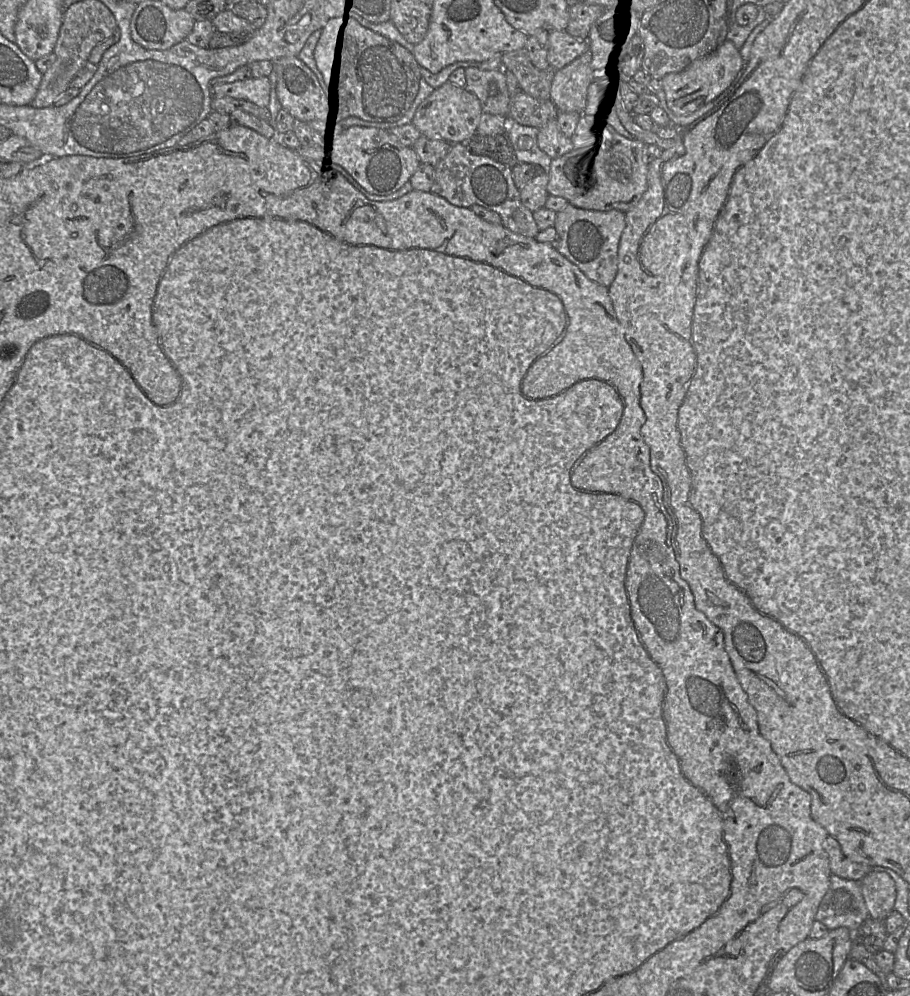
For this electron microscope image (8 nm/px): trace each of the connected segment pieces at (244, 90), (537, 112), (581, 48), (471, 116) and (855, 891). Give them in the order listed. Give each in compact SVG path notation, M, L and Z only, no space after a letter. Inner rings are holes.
M248 78L229 84L213 86L212 98L223 97L246 100L259 107L267 107L270 101L269 78Z
M519 90L515 95L510 96L506 117L535 126L546 119L553 118L556 109L551 99L537 99Z
M552 29L549 31L547 60L553 69L563 68L586 50L586 40L573 37L566 30Z
M447 81L440 87L433 88L433 92L418 107L411 124L426 138L443 140L450 144L462 144L477 134L482 113L480 102L474 94L465 87L461 88Z
M831 874L829 890L821 900L815 920L829 930L846 927L855 933L867 918L869 912L862 895L861 881Z

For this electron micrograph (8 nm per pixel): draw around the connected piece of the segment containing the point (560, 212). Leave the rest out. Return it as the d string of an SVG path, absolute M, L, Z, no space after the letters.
M565 199L554 211L552 225L556 230L553 246L558 252L575 264L591 281L608 288L617 272L618 246L626 225L625 213L619 210L585 210Z

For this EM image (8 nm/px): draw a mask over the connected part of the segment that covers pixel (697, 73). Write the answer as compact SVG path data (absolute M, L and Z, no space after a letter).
M725 40L712 53L694 61L683 71L669 73L662 78L669 108L676 115L683 116L697 112L711 102L717 105L727 96L727 92L737 81L743 66L744 61L740 50L731 41Z

